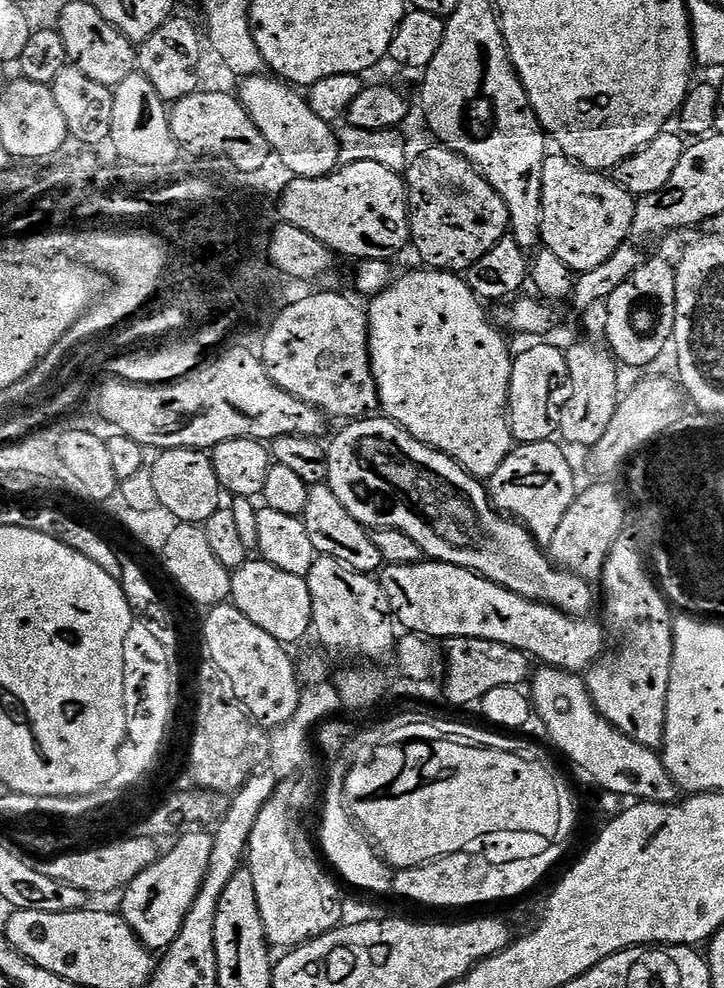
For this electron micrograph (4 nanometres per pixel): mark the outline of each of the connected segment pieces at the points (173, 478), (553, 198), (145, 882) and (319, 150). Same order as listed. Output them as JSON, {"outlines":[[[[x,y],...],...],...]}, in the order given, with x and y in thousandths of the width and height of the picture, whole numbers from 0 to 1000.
{"outlines":[[[[233,453],[217,459],[207,474],[220,513],[247,529],[282,530],[307,512],[307,495],[291,463],[278,454]]],[[[778,156],[753,157],[751,167],[749,168],[749,221],[746,222],[746,242],[750,250],[762,254],[782,267],[791,276],[814,275],[820,273],[820,269],[831,269],[831,265],[837,265],[837,261],[843,261],[843,257],[848,257],[848,253],[854,253],[856,247],[863,246],[874,238],[873,226],[876,225],[876,217],[878,216],[878,202],[865,193],[858,186],[852,186],[844,177],[831,174],[818,174],[814,170],[802,170],[800,166],[794,166]]],[[[280,839],[256,841],[232,863],[195,883],[167,904],[166,926],[192,948],[198,956],[213,964],[232,960],[247,945],[289,879],[296,854],[294,845]]],[[[370,75],[344,77],[329,92],[329,100],[336,105],[343,117],[362,132],[372,151],[387,157],[387,162],[403,173],[409,180],[432,182],[453,178],[465,173],[471,165],[468,144],[460,127],[446,122],[425,106],[424,100],[414,97],[407,88],[388,83]]]]}

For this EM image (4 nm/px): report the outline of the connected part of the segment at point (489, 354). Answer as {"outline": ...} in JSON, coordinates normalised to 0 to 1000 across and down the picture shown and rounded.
{"outline":[[[584,274],[548,278],[530,296],[512,301],[514,309],[506,312],[506,363],[519,388],[522,413],[535,424],[559,433],[570,445],[615,457],[652,482],[673,484],[693,472],[710,452],[700,423],[709,361],[702,360],[692,333],[669,317],[670,309],[649,295],[645,282],[628,275]]]}

